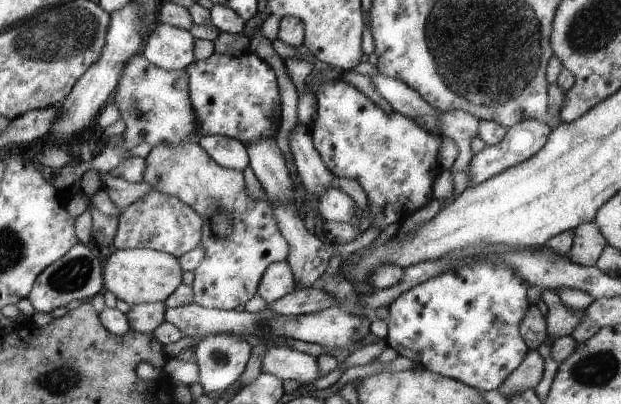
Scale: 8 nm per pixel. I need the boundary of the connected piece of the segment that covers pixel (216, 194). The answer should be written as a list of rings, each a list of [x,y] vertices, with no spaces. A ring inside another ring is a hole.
[[[181,142],[181,144],[157,144],[145,156],[145,172],[143,181],[155,191],[173,196],[189,206],[201,218],[203,234],[200,240],[206,255],[199,266],[193,270],[192,303],[203,308],[215,310],[233,310],[241,307],[250,300],[258,288],[263,272],[273,262],[286,260],[288,245],[281,237],[271,205],[265,200],[255,202],[245,192],[245,184],[241,171],[221,168],[198,146],[197,142]]]

